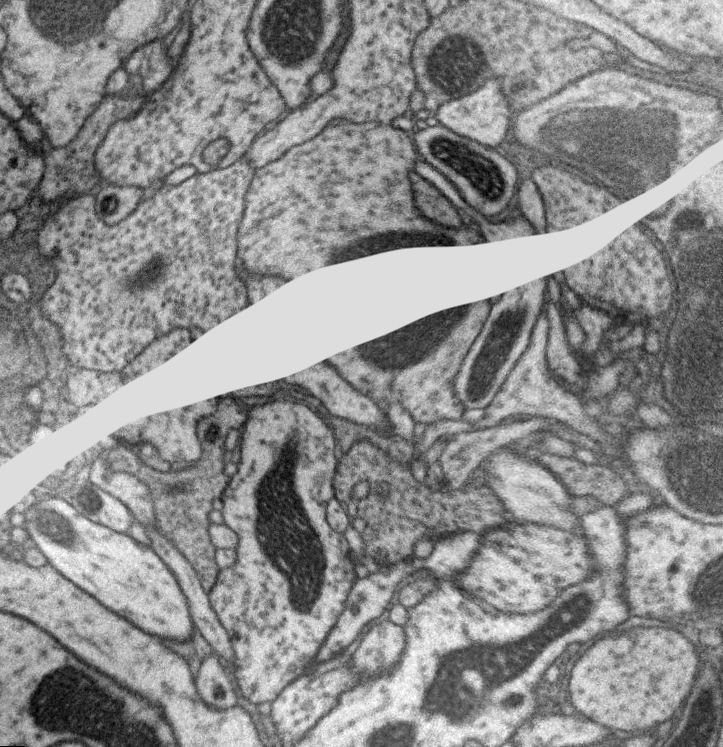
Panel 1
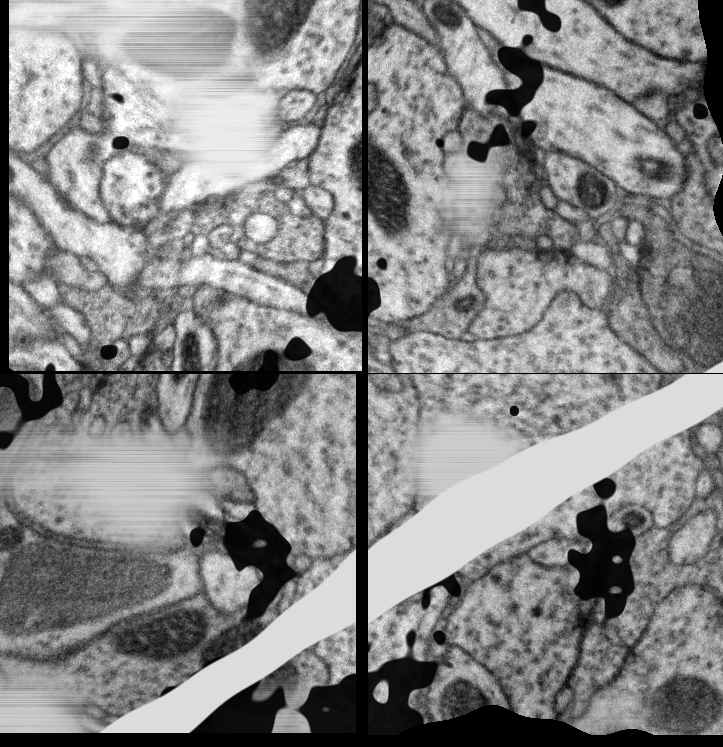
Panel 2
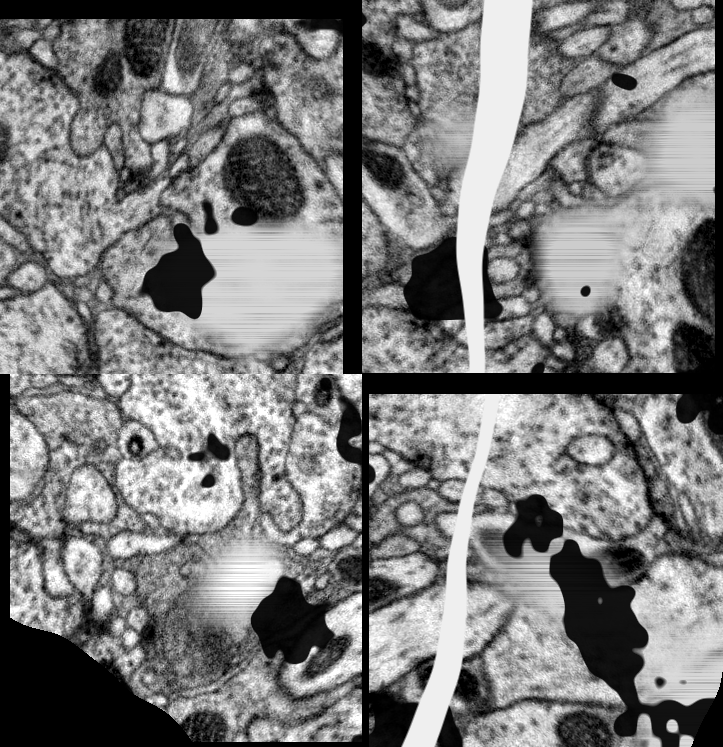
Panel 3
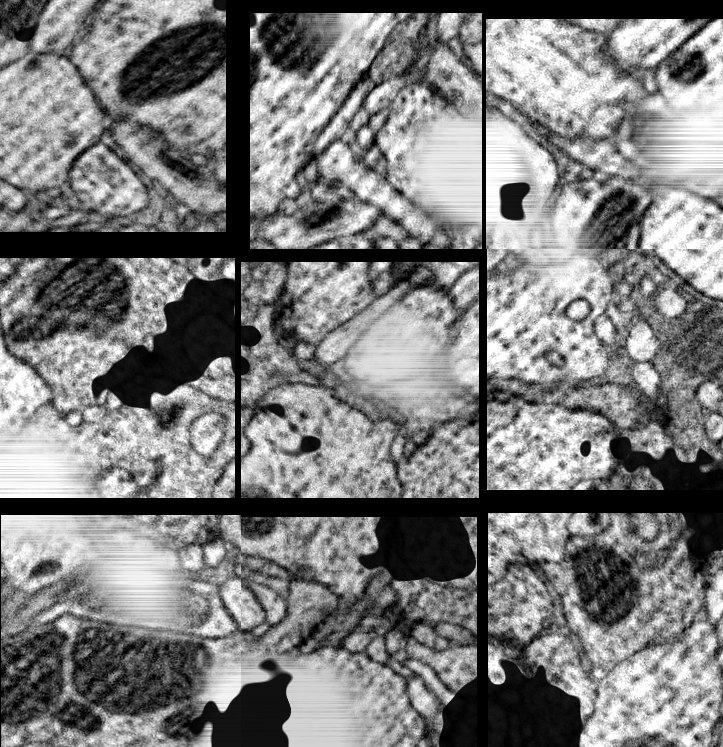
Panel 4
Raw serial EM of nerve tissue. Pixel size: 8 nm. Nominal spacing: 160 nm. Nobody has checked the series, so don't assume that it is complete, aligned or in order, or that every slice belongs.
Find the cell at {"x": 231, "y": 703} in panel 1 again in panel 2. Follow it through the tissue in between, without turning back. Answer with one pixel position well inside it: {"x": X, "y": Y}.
{"x": 467, "y": 56}

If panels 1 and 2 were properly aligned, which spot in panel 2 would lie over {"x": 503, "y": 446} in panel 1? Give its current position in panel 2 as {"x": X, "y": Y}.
{"x": 156, "y": 317}

